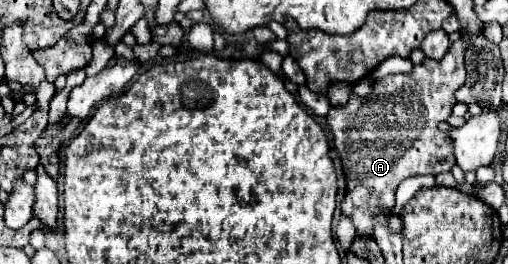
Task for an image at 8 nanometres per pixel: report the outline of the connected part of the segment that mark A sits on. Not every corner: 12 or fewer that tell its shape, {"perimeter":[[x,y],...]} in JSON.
{"perimeter":[[443,60],[373,80],[325,118],[357,236],[405,178],[453,168],[437,124],[467,70]]}

